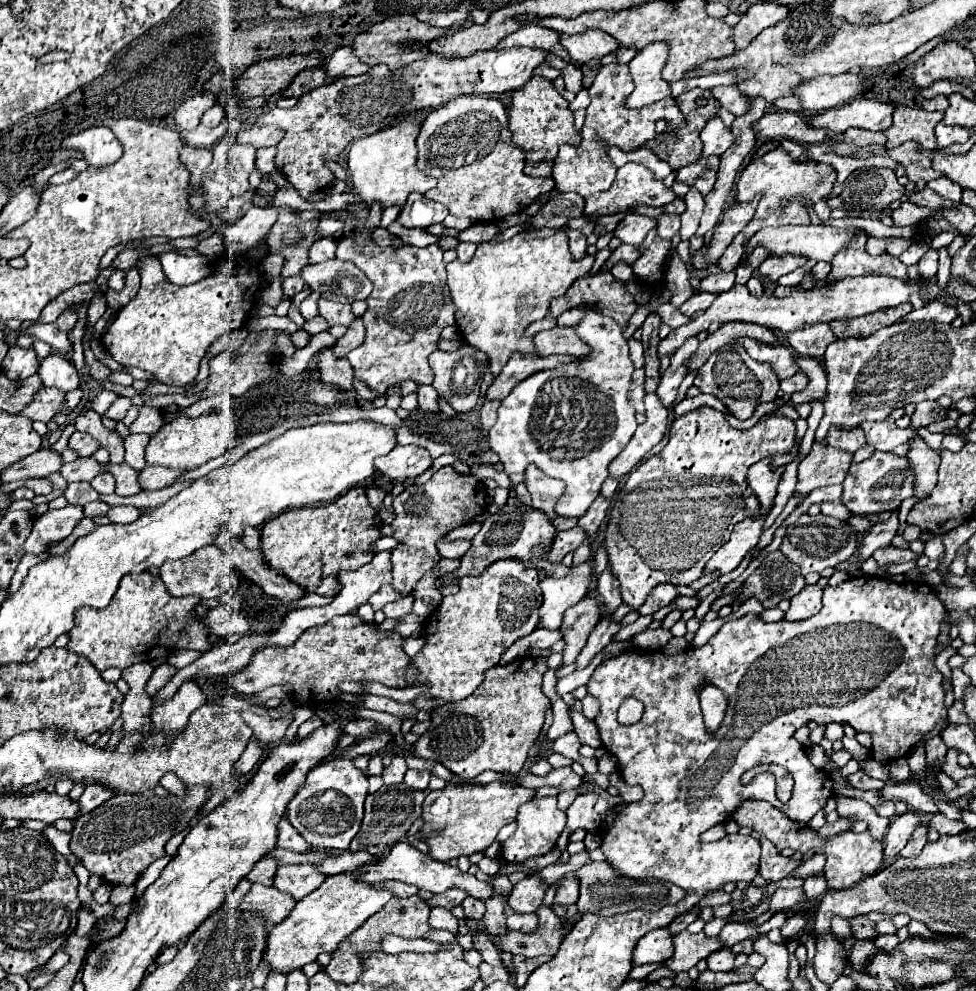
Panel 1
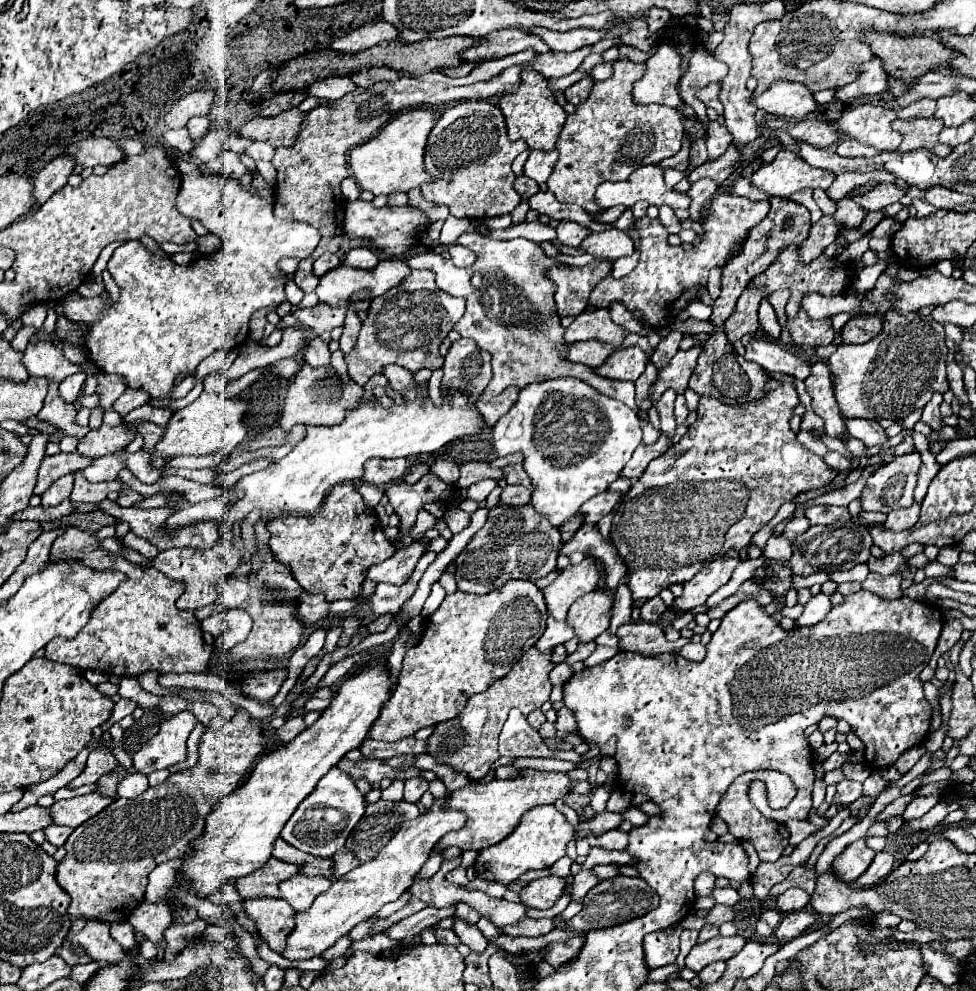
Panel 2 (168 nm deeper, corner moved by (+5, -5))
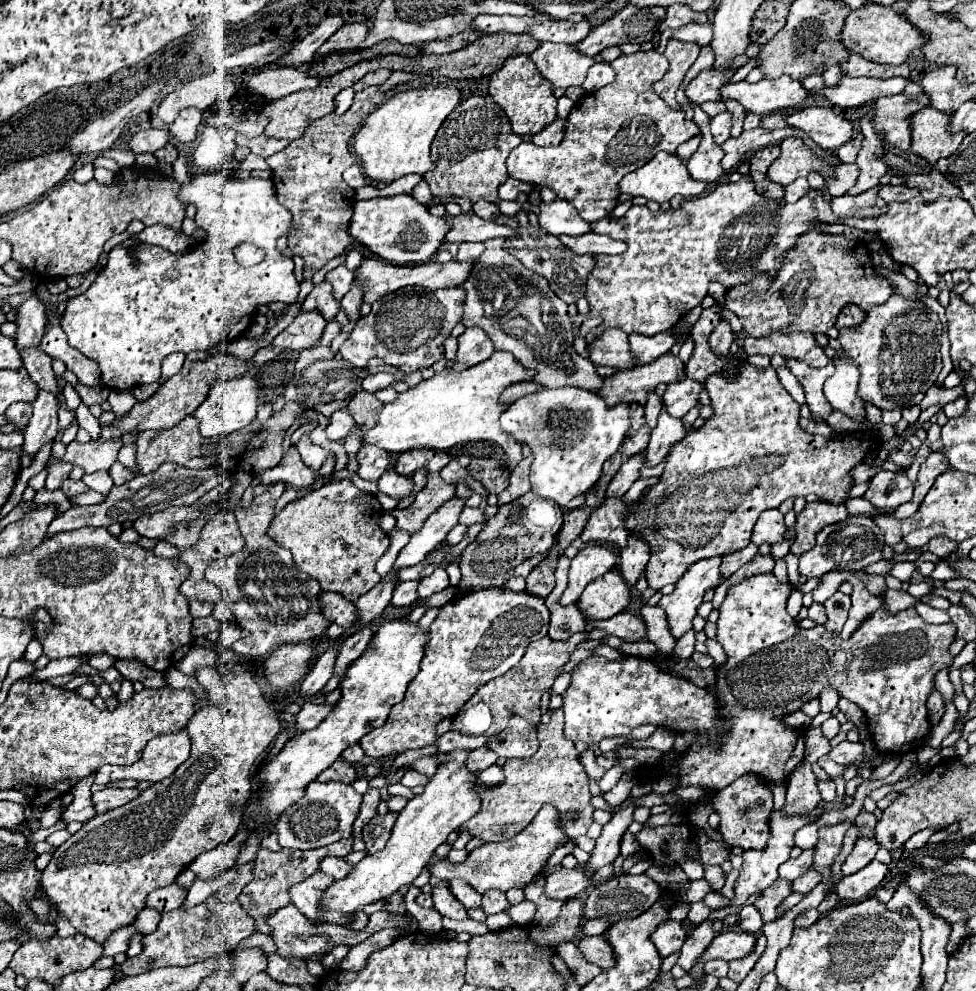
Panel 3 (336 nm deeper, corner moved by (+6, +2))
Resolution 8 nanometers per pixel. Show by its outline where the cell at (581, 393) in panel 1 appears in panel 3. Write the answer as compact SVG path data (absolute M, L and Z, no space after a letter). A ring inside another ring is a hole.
M575 386L539 388L501 414L501 428L531 448L535 458L529 478L531 492L565 508L601 478L603 464L621 448L631 430L631 406L627 402L607 406L597 392Z

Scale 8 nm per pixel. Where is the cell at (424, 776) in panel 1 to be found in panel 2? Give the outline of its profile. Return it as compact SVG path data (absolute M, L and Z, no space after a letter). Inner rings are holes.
M412 777L404 781L404 799L418 803L420 797L428 791L428 781L422 777Z

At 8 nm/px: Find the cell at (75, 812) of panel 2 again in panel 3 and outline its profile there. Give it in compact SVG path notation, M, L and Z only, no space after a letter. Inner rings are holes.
M103 788L99 792L93 792L91 802L97 814L107 812L111 808L117 808L121 804L127 804L129 800L133 800L133 796L139 796L139 790L129 790L129 788Z

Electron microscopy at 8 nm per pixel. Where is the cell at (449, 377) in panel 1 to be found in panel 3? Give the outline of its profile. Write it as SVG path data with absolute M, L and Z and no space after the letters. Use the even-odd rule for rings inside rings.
M467 328L459 336L459 350L453 364L453 370L465 370L487 360L495 352L493 342L481 332L481 328Z

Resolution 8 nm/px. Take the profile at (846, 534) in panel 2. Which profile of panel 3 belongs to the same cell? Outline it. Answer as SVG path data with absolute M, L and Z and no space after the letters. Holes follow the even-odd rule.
M855 516L839 522L839 524L827 524L819 530L817 534L817 542L811 550L807 550L801 558L799 558L799 574L811 578L811 576L823 576L831 570L859 570L865 568L867 564L873 564L877 560L881 560L881 548L885 546L885 542L881 540L881 532L875 526L873 518L869 516Z

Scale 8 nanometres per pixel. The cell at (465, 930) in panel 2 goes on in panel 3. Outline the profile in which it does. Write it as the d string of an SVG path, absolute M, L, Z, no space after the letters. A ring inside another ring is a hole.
M441 882L433 888L433 902L435 902L435 910L441 916L449 916L449 918L455 918L455 920L467 920L469 918L463 904L449 892L447 882Z

